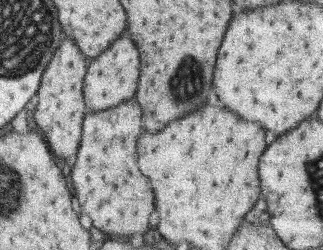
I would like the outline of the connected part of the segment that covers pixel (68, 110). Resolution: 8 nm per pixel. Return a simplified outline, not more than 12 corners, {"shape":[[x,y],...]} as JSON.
{"shape":[[71,40],[42,74],[33,118],[59,158],[75,156],[88,111],[86,56]]}

